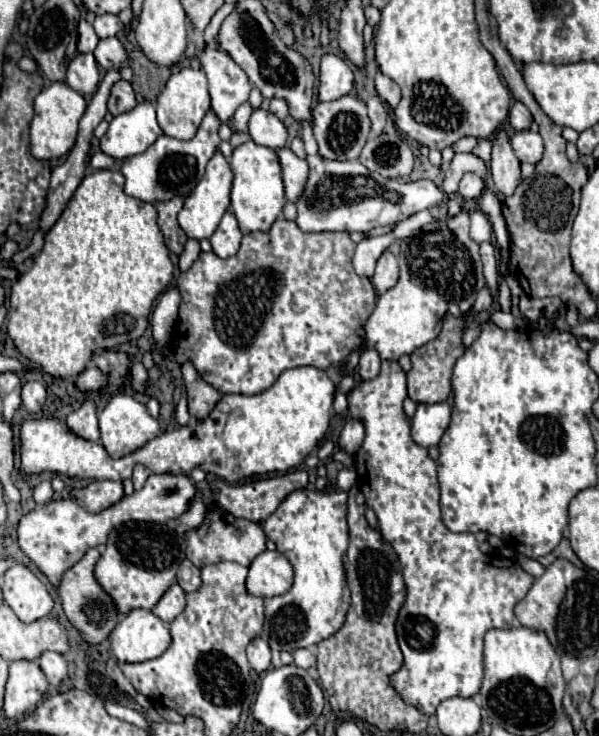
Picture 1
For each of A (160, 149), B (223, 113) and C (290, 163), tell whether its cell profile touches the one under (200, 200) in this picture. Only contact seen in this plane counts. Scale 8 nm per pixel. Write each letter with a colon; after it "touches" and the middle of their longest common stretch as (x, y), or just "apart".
A: touches (202, 177)
B: apart
C: apart

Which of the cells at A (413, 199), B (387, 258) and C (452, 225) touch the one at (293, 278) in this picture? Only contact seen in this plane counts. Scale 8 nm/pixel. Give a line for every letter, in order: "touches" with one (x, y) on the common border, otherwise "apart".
A: touches (318, 231)
B: touches (373, 286)
C: touches (371, 312)

